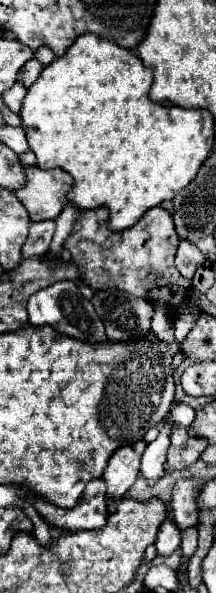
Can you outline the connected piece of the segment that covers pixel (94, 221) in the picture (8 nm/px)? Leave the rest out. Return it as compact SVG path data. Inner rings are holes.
M160 206L150 208L134 226L130 226L126 230L118 230L118 232L112 230L108 226L108 222L110 222L108 208L82 210L74 228L72 228L72 234L66 238L64 248L72 254L72 260L80 270L80 278L96 290L122 290L132 296L144 298L144 300L164 302L166 308L172 312L172 316L176 316L180 312L180 308L188 308L188 300L190 300L188 288L192 288L192 282L182 278L174 266L174 254L176 254L180 238L174 230L174 222L172 222L170 212L166 212Z

